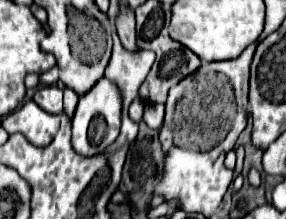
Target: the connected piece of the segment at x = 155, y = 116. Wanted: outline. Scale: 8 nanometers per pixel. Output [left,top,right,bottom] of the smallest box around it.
[144,103,165,130]

